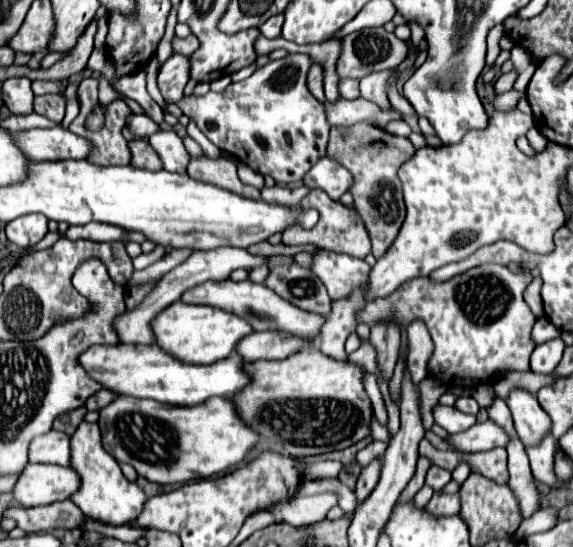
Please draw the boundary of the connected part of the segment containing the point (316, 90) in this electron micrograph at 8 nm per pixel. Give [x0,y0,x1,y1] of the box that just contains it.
[307,65,325,101]

